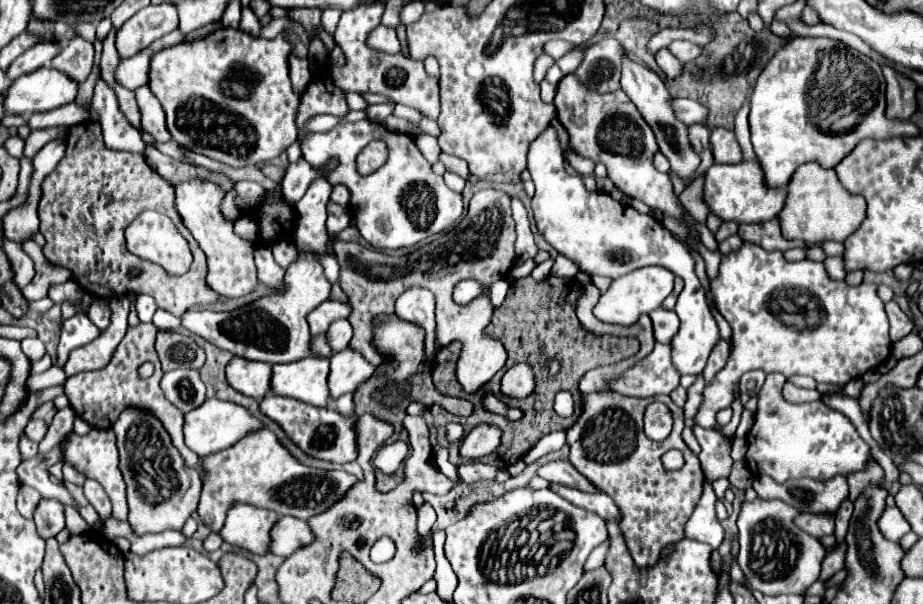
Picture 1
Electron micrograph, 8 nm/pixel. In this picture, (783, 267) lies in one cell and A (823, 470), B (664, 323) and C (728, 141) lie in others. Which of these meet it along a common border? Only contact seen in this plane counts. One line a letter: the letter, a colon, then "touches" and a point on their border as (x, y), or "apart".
A: touches (778, 372)
B: apart
C: apart

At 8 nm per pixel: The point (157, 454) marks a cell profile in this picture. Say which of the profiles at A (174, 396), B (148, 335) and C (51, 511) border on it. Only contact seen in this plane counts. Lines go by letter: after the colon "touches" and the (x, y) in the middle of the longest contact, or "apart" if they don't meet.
A: apart
B: touches (163, 428)
C: apart

